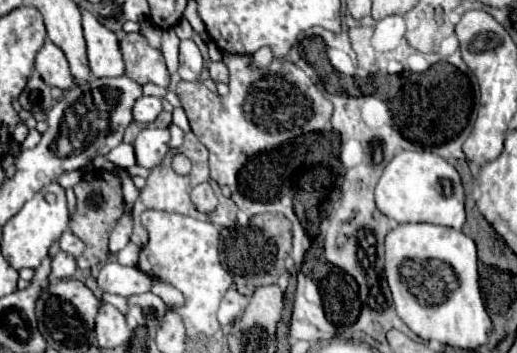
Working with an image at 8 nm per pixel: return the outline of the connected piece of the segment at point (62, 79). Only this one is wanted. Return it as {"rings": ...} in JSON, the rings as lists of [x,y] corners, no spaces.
{"rings":[[[49,39],[41,47],[41,51],[37,53],[35,69],[47,85],[59,87],[63,91],[69,89],[75,81],[69,71],[69,63],[65,61],[65,53],[57,45],[53,45]]]}

